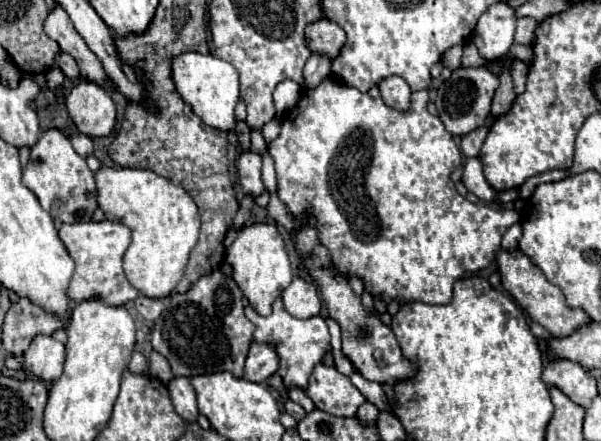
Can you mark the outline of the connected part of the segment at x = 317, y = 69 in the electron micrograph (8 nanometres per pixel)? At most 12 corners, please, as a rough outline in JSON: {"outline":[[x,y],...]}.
{"outline":[[312,53],[304,69],[304,87],[314,89],[326,81],[330,61]]}

